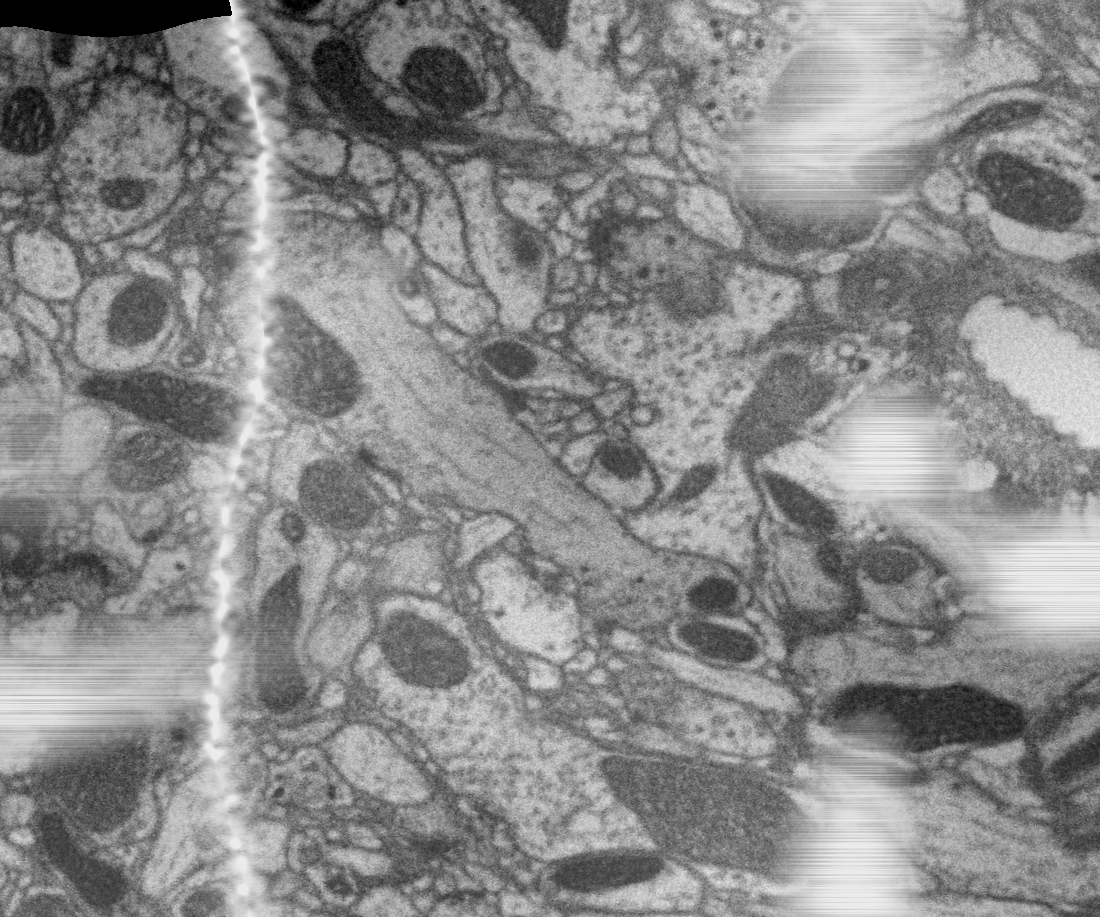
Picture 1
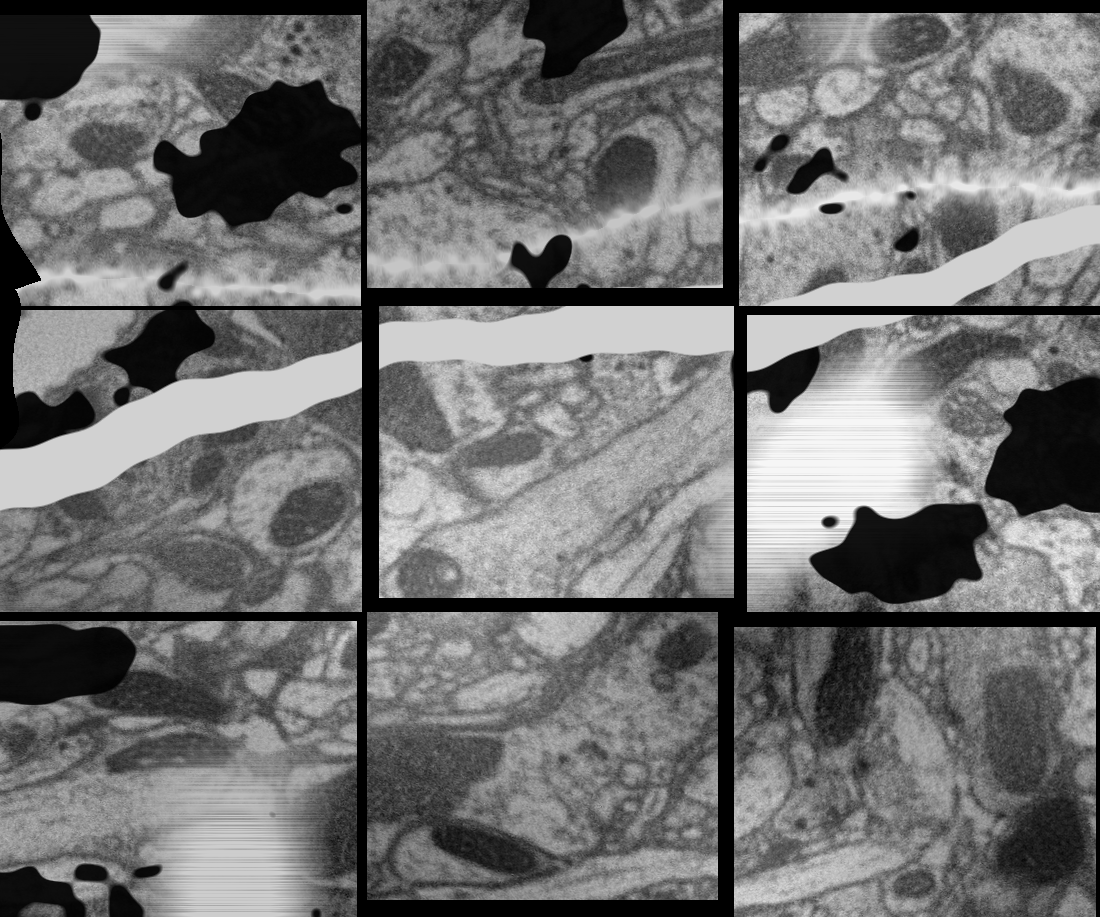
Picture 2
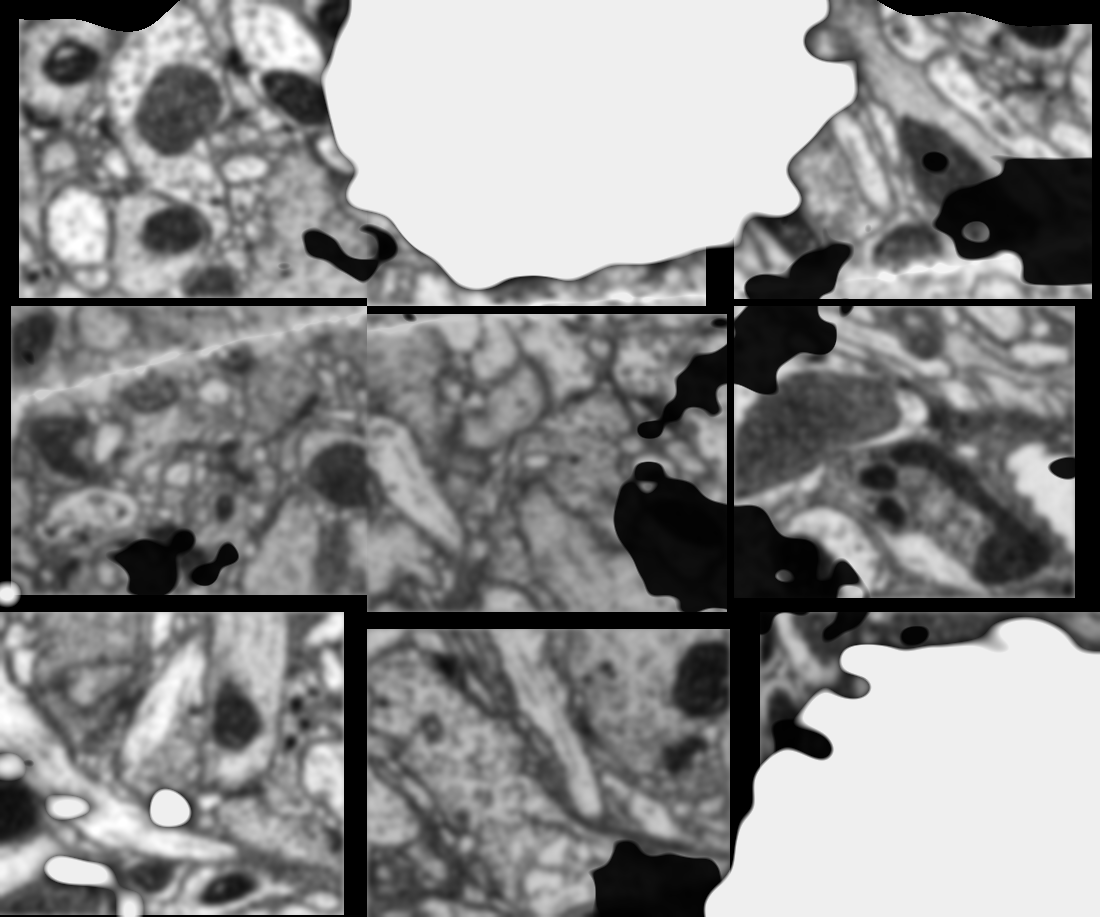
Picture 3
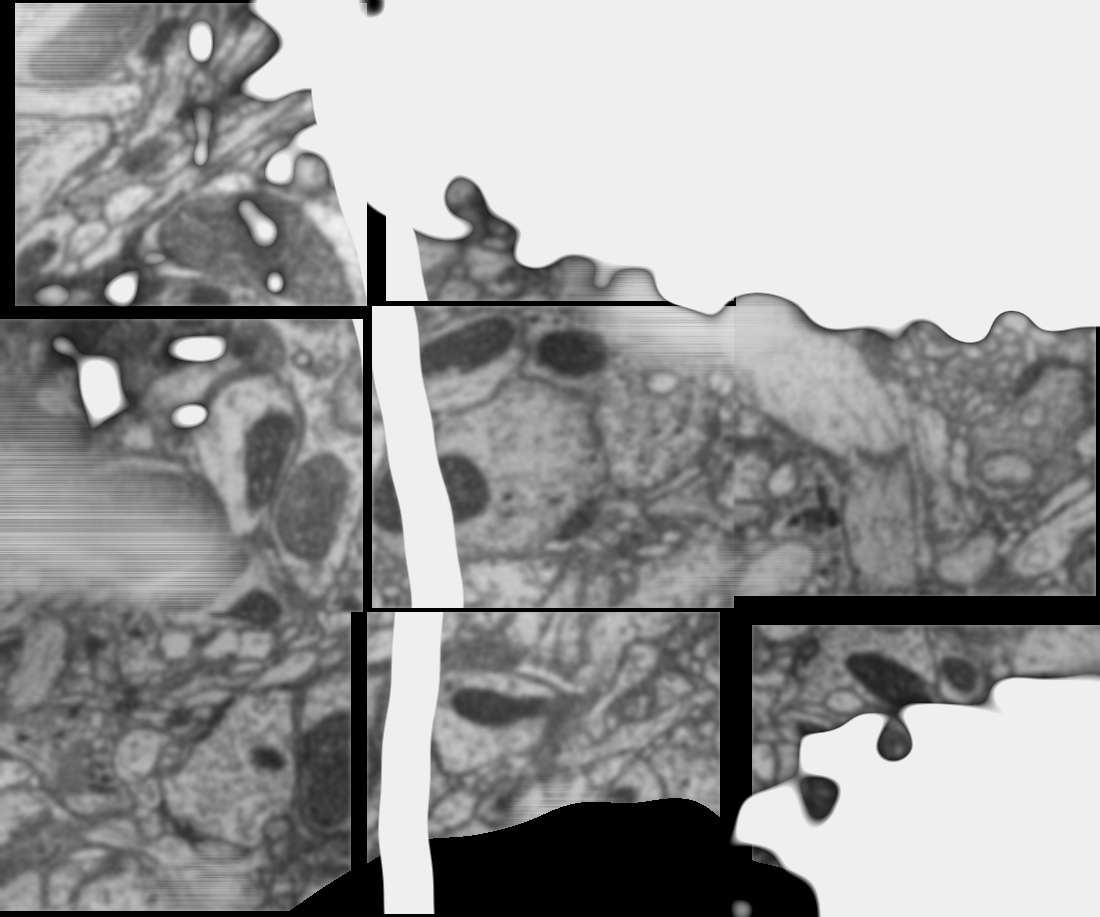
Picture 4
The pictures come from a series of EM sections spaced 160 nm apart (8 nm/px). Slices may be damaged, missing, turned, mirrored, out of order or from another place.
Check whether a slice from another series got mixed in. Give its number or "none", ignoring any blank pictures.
none

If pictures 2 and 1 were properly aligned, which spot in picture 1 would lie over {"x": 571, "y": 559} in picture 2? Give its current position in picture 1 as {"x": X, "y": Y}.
{"x": 570, "y": 577}

